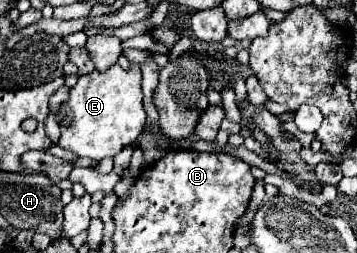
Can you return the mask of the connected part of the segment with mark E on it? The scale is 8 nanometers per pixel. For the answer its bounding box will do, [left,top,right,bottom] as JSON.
[59,65,145,161]

